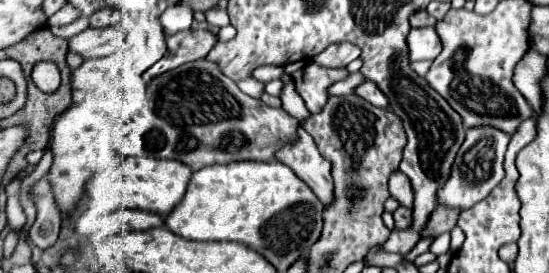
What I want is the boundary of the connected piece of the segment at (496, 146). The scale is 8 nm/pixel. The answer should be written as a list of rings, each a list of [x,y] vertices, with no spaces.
[[[472,127],[466,131],[466,141],[462,143],[456,163],[452,165],[452,175],[444,187],[440,187],[440,203],[444,201],[464,201],[462,205],[448,205],[448,207],[462,207],[468,209],[484,199],[502,179],[504,179],[504,155],[510,143],[510,135],[496,129],[496,127]]]

